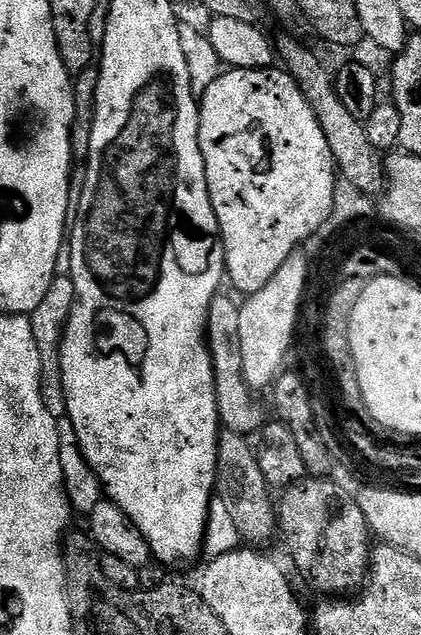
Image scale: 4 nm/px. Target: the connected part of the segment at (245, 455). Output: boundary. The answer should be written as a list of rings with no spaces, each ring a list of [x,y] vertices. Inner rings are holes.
[[[227,429],[221,430],[215,494],[219,503],[226,505],[226,513],[234,517],[241,540],[248,545],[260,545],[256,543],[268,543],[272,534],[277,534],[278,511],[274,506],[273,492],[266,485],[266,477],[262,477],[262,469],[258,469],[253,444],[248,442],[245,436]]]

